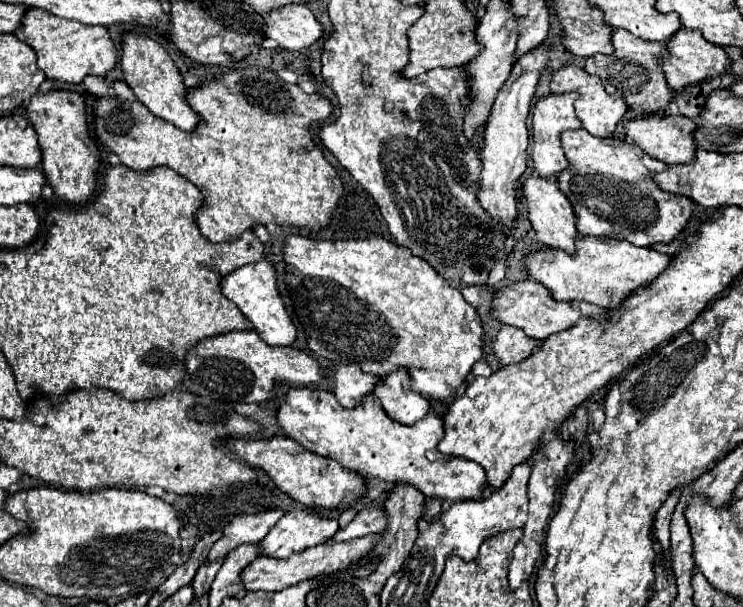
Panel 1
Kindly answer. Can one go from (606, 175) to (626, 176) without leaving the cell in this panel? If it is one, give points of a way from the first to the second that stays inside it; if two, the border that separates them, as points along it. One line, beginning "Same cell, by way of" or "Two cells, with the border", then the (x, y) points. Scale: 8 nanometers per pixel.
Same cell, by way of (615, 170)

